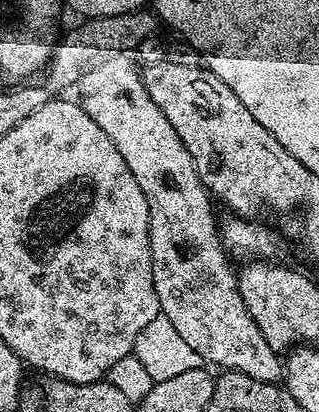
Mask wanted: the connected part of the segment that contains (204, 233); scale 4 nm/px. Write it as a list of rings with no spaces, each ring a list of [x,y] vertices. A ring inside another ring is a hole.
[[[124,53],[107,56],[80,78],[76,92],[79,93],[77,96],[82,110],[90,116],[92,123],[96,123],[96,127],[100,127],[100,131],[104,131],[104,135],[108,135],[108,139],[112,139],[112,143],[116,143],[116,151],[124,155],[128,171],[136,175],[136,183],[140,183],[140,191],[144,191],[148,199],[152,287],[156,287],[161,316],[176,327],[176,331],[188,342],[188,347],[192,347],[203,362],[219,365],[222,371],[252,375],[252,379],[281,382],[284,377],[283,358],[268,347],[268,339],[260,335],[260,327],[256,327],[252,315],[248,315],[248,307],[244,307],[244,299],[238,290],[238,274],[235,266],[230,266],[231,258],[223,246],[219,218],[214,218],[215,202],[196,171],[192,155],[188,155],[188,147],[180,143],[176,127],[164,119],[164,111],[160,111],[160,107],[152,103],[152,95],[144,91],[142,74],[135,58]]]

